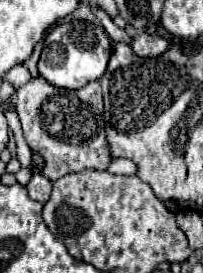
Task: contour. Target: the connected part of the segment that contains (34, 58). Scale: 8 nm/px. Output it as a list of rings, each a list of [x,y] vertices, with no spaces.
[[[43,40],[39,41],[35,45],[32,55],[27,60],[27,62],[24,62],[24,65],[26,66],[26,68],[28,68],[33,78],[37,78],[39,76],[39,73],[37,70],[37,64],[40,59],[42,49],[43,49]]]

